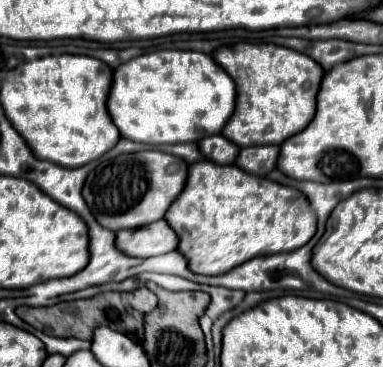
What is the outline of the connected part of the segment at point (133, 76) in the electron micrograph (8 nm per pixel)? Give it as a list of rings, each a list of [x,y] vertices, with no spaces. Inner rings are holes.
[[[159,50],[131,58],[113,72],[113,84],[107,98],[107,112],[121,136],[143,144],[179,144],[197,142],[203,136],[219,134],[235,110],[235,82],[209,54],[187,50]]]

